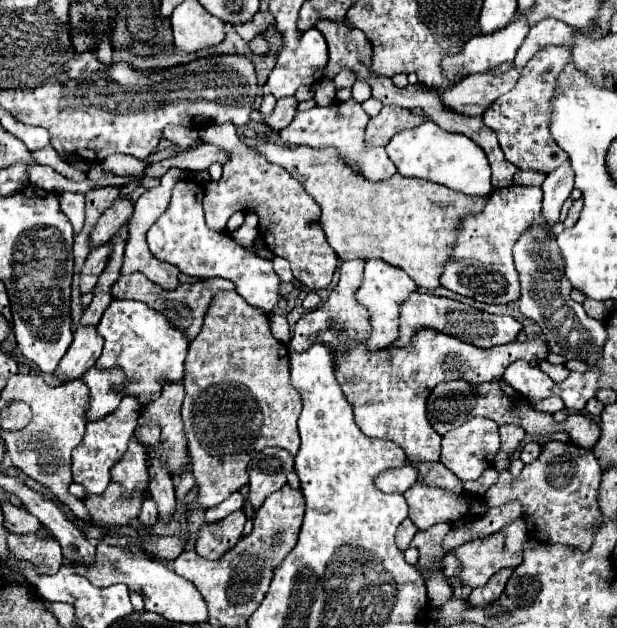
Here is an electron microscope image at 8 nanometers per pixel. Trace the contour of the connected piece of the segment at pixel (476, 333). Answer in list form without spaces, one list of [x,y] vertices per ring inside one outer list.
[[[413,293],[405,301],[405,305],[401,307],[399,339],[393,345],[405,347],[411,341],[413,333],[419,331],[419,329],[425,329],[425,327],[449,333],[449,335],[465,341],[465,343],[471,343],[471,345],[477,345],[477,347],[483,347],[483,349],[491,349],[491,347],[497,347],[497,345],[511,343],[511,341],[515,341],[515,337],[523,329],[523,325],[509,315],[489,315],[489,313],[477,311],[477,309],[473,309],[473,307],[461,303],[461,301],[453,301],[453,299],[447,299],[447,297],[435,297],[435,295],[427,295],[427,293]]]

